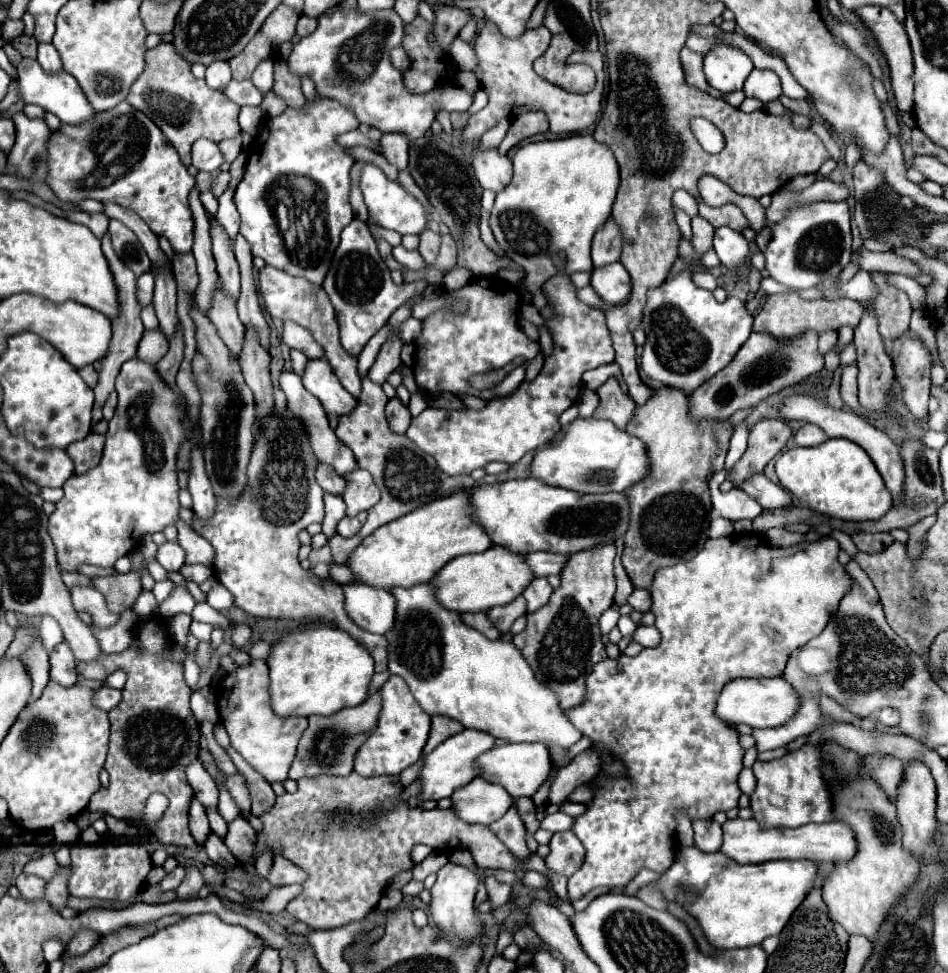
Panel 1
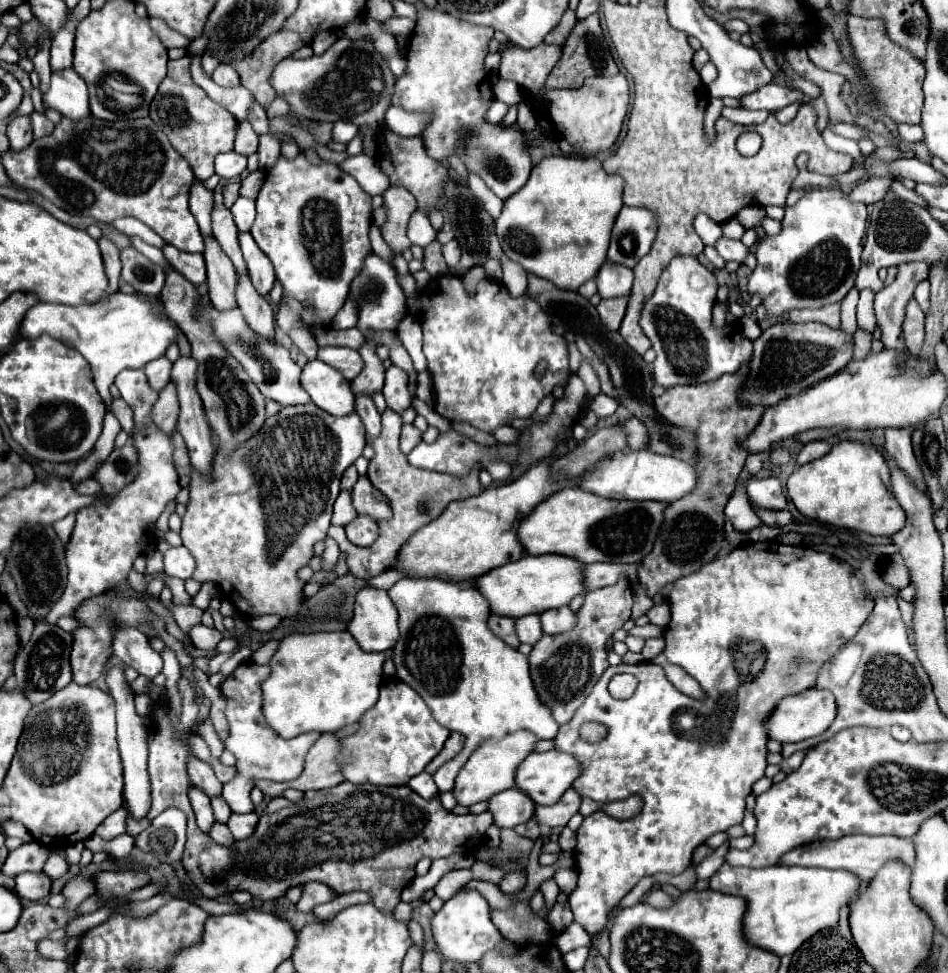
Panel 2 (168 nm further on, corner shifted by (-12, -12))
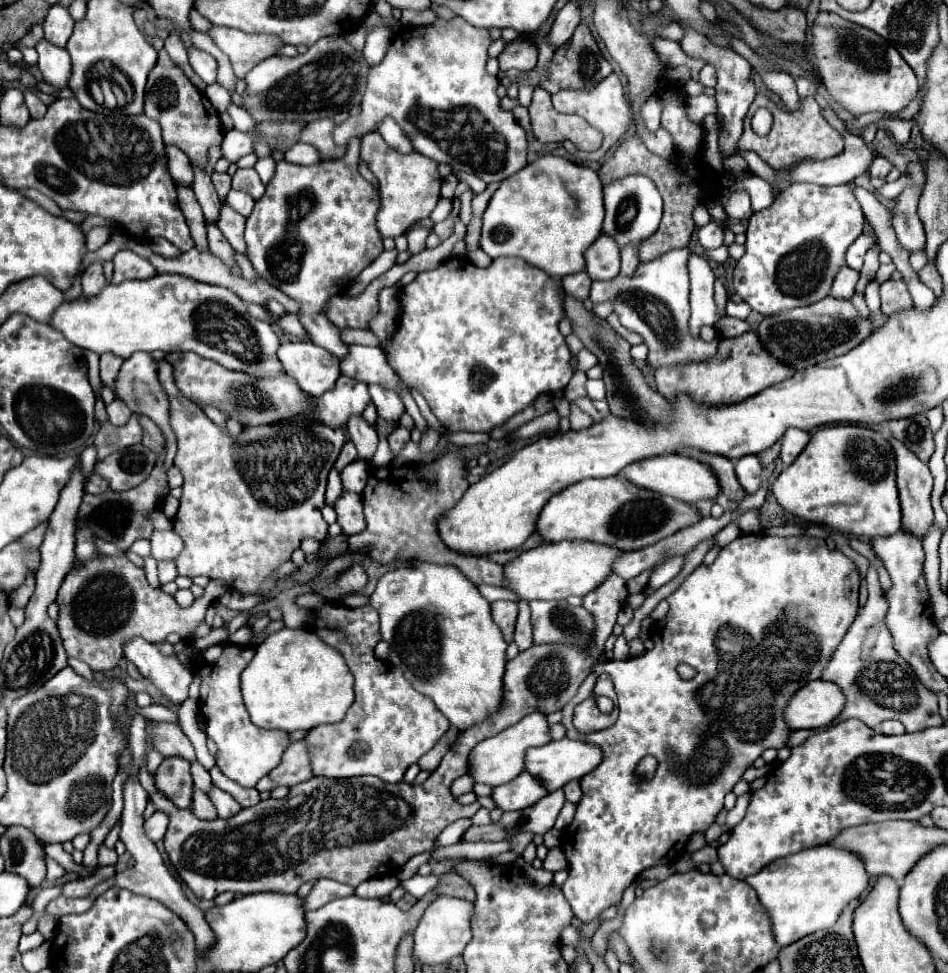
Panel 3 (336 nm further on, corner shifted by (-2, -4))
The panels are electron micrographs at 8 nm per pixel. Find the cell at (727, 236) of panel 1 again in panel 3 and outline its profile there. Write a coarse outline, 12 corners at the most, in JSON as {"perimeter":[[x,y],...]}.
{"perimeter":[[710,221],[698,229],[698,239],[704,249],[724,245],[724,229]]}

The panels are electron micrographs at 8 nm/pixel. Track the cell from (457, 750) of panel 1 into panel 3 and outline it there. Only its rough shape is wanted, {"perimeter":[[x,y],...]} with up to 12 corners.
{"perimeter":[[530,713],[470,753],[476,783],[512,781],[528,747],[550,741],[548,721]]}

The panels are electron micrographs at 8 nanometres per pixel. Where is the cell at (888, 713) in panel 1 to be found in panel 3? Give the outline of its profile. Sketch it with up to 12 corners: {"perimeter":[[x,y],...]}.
{"perimeter":[[884,721],[878,731],[884,735],[902,735],[900,721]]}

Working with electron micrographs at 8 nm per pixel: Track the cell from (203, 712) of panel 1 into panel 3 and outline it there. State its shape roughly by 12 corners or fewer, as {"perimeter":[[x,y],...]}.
{"perimeter":[[142,637],[124,657],[170,703],[188,699],[192,671]]}

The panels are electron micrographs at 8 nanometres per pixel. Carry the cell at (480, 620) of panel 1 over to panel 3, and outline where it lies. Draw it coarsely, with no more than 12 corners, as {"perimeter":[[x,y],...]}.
{"perimeter":[[494,601],[492,619],[504,641],[512,641],[518,603]]}

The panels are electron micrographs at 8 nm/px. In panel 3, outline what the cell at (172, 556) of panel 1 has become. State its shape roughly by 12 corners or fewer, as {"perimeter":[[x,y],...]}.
{"perimeter":[[154,531],[150,537],[156,561],[174,561],[182,539],[174,531]]}

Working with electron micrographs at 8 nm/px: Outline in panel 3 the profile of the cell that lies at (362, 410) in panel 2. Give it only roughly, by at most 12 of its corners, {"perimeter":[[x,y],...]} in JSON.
{"perimeter":[[350,417],[348,437],[358,459],[372,459],[378,433],[364,417]]}

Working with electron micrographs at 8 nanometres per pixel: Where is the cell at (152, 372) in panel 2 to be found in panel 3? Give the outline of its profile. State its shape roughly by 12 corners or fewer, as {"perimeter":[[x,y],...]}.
{"perimeter":[[134,353],[118,373],[116,395],[146,415],[176,455],[168,397],[150,353]]}

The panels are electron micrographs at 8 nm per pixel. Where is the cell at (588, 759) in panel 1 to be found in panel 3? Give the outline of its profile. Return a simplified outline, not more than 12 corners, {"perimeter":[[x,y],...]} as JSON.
{"perimeter":[[552,791],[522,811],[504,813],[506,831],[544,835],[556,823],[564,791]]}

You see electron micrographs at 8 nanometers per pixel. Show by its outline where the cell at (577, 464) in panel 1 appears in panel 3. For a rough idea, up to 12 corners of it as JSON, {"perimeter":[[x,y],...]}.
{"perimeter":[[676,453],[634,461],[618,477],[686,503],[714,499],[718,479]]}

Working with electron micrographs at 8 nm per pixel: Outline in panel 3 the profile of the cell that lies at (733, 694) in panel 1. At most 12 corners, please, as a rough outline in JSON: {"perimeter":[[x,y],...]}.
{"perimeter":[[810,681],[788,701],[786,725],[818,729],[844,707],[830,681]]}

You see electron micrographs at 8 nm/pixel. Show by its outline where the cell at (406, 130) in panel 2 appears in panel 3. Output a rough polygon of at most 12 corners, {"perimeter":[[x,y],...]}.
{"perimeter":[[394,119],[378,125],[378,133],[400,153],[412,151],[410,139]]}

